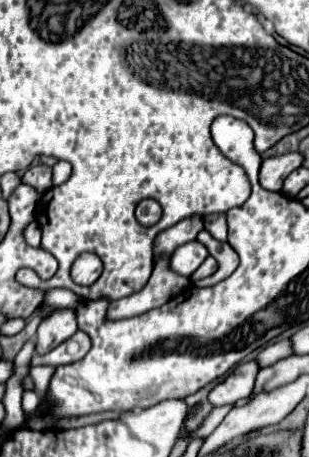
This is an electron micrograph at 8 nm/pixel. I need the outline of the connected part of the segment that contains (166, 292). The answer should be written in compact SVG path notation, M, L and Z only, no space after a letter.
M161 259L155 263L153 275L147 281L147 285L139 293L133 293L131 297L113 301L107 311L107 317L125 319L125 317L141 315L143 311L161 307L169 299L181 295L183 289L187 289L187 287L189 287L189 279L169 271L169 261Z

